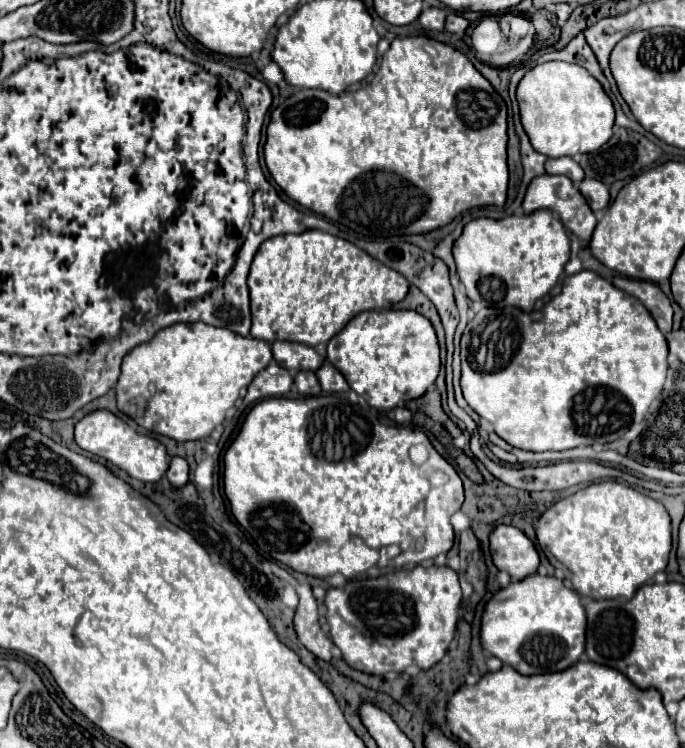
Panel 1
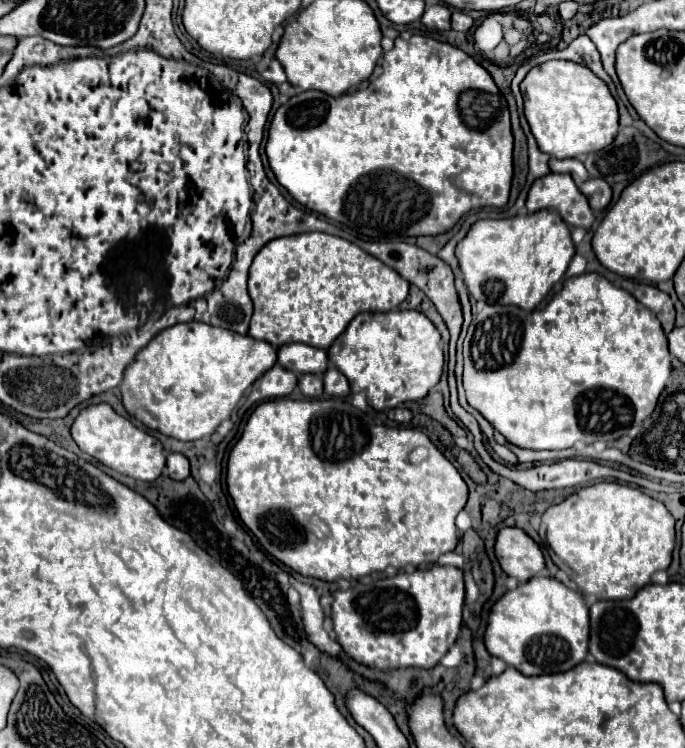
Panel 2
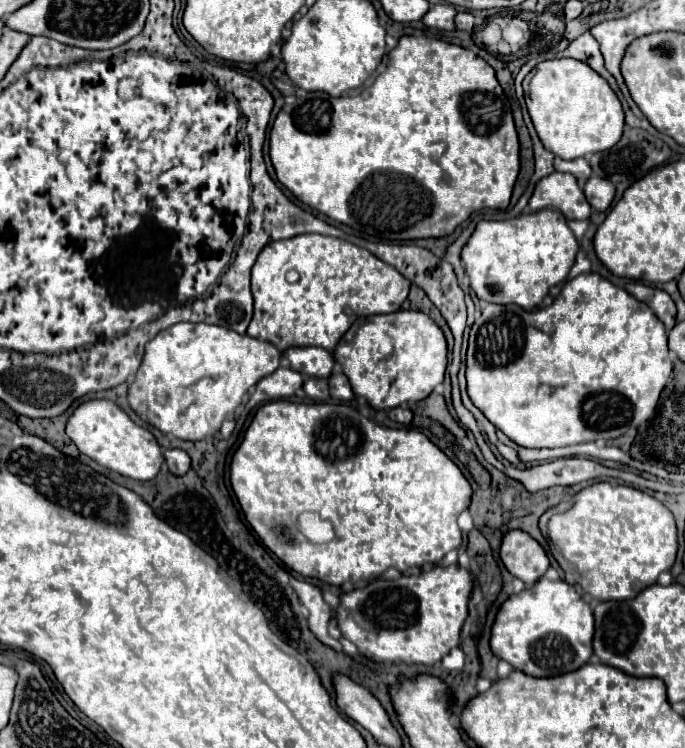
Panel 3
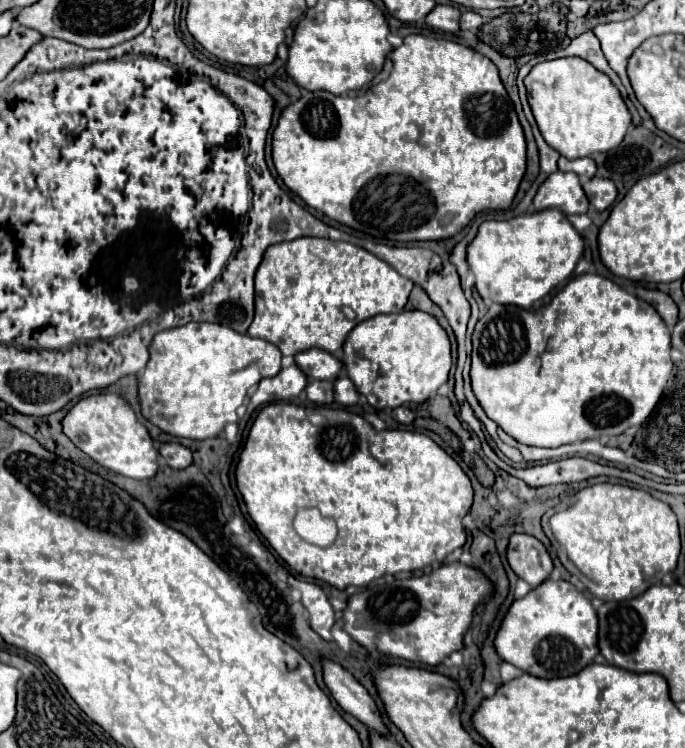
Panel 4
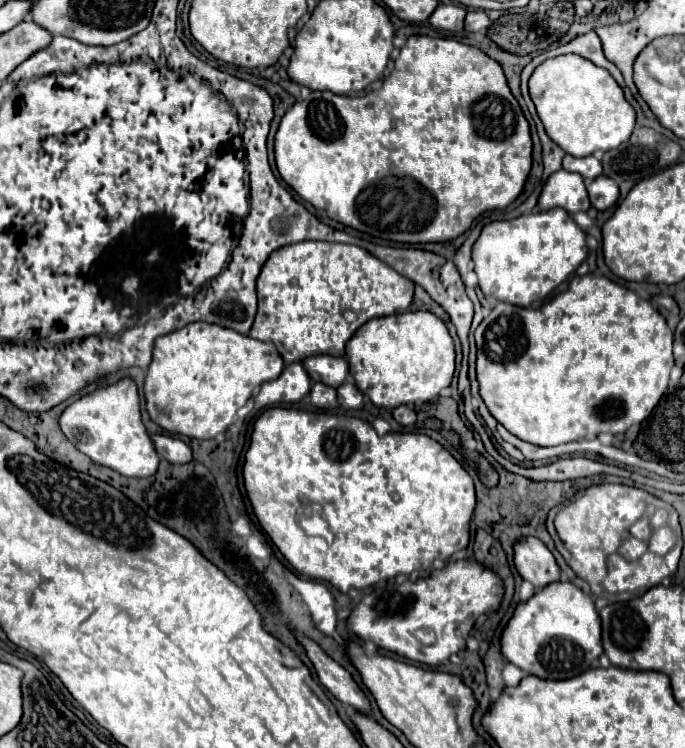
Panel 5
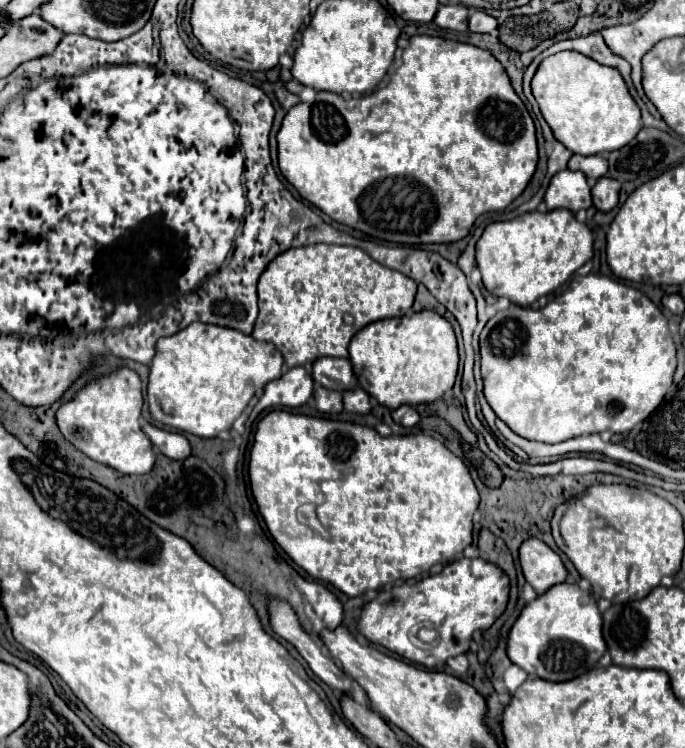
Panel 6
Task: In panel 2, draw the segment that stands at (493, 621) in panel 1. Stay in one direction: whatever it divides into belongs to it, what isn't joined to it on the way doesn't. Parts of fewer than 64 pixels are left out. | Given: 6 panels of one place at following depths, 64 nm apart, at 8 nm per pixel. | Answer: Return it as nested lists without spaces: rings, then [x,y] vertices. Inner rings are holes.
[[[534,576],[516,590],[506,592],[490,610],[484,632],[486,650],[514,666],[524,676],[566,672],[588,654],[588,606],[582,594],[566,588],[560,580]]]

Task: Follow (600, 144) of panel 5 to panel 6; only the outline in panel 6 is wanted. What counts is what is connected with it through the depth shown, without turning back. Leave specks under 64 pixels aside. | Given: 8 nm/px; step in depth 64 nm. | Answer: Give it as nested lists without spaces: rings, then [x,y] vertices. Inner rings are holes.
[[[568,50],[544,58],[532,78],[532,94],[554,138],[572,154],[612,152],[626,146],[640,130],[640,108],[628,94],[622,76],[580,52]]]

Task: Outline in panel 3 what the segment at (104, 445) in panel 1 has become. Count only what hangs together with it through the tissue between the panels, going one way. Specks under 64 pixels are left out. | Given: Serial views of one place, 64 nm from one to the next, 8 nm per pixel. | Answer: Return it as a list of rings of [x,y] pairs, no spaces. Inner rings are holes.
[[[88,400],[80,404],[66,424],[66,434],[78,446],[78,450],[100,466],[110,468],[132,480],[152,480],[160,472],[164,462],[162,448],[156,438],[146,430],[134,424],[114,402],[110,400]]]

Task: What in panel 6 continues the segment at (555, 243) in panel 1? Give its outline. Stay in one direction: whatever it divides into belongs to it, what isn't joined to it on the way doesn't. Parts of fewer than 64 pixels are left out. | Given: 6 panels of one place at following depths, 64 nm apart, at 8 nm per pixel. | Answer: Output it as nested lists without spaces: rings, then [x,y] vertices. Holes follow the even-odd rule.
[[[534,210],[508,222],[492,222],[476,242],[476,264],[484,288],[518,306],[530,306],[540,296],[554,292],[590,258],[592,232],[568,210]]]

